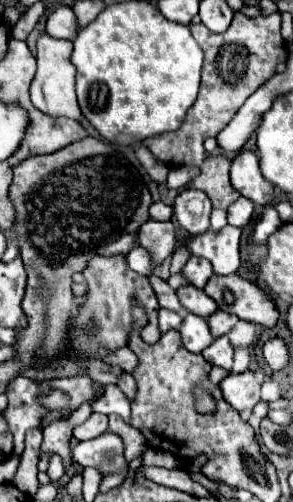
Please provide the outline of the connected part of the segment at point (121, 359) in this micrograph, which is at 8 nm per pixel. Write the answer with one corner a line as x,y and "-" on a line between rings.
119,348
119,350
113,352
113,354
103,352
103,358
107,360
107,364
119,366
119,368
123,368
123,370
129,372
129,374
131,374
131,372
137,368
137,364
139,364
137,354
135,354
133,350
129,350
129,348

